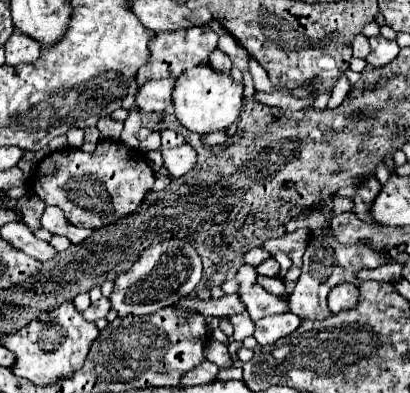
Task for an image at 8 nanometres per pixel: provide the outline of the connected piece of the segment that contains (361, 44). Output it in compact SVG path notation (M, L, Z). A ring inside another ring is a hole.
M360 34L360 36L356 36L352 40L352 52L354 52L354 56L366 58L366 54L368 54L368 38L364 34Z

